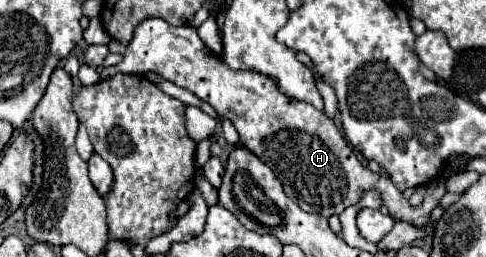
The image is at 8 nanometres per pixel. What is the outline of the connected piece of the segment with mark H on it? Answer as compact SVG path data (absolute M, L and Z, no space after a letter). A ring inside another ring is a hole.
M161 18L141 22L135 28L135 38L125 50L123 62L115 66L115 72L137 76L157 72L193 92L199 100L211 104L221 118L233 122L241 136L241 144L275 172L285 194L305 212L317 212L329 218L341 214L347 206L357 204L367 190L377 190L383 204L389 208L391 218L425 226L433 206L447 192L443 182L431 182L425 188L423 204L413 208L387 176L375 174L359 162L353 148L347 146L343 134L327 114L315 110L309 102L285 98L275 82L263 74L231 70L223 58L213 58L213 54L205 50L205 42L197 38L197 30L191 26L171 26Z

